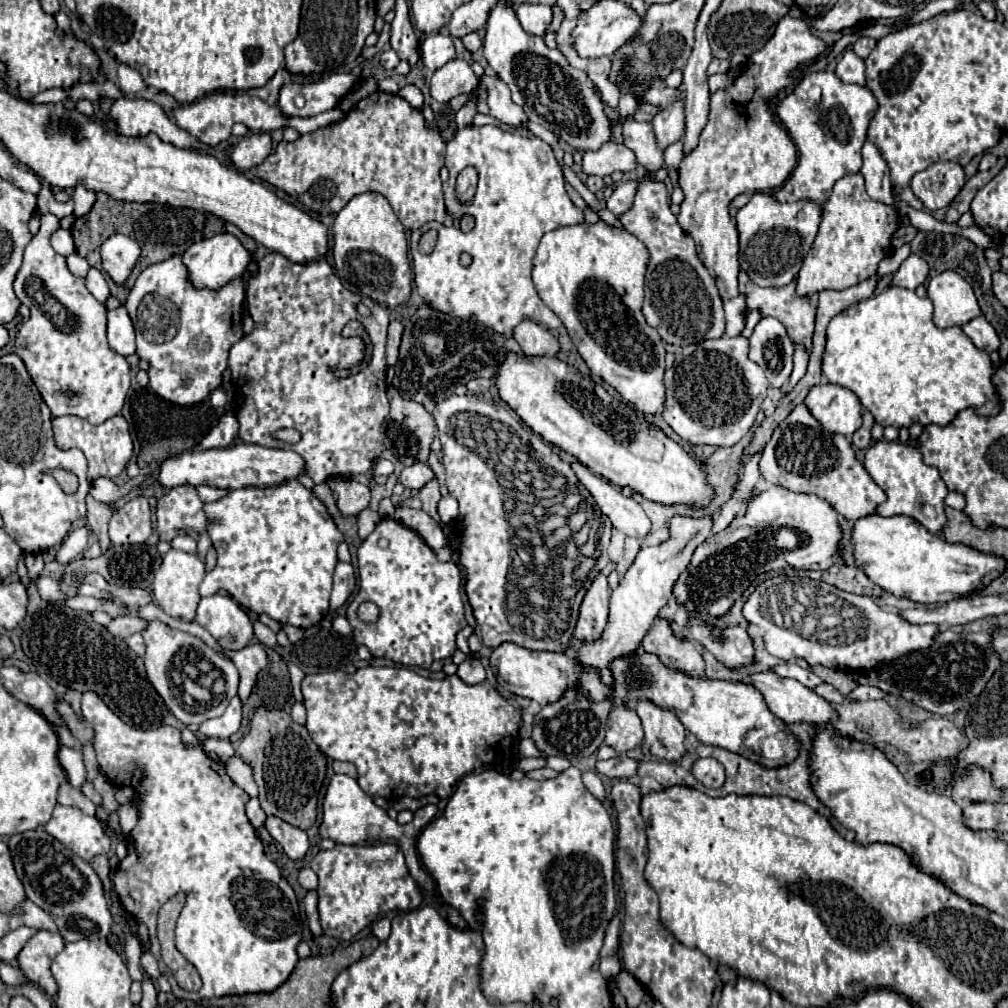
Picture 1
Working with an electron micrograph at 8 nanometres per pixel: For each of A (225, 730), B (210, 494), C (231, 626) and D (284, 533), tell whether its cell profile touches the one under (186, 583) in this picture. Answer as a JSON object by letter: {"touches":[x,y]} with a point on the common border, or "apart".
{"A":"apart","B":"apart","C":{"touches":[197,608]},"D":{"touches":[199,585]}}

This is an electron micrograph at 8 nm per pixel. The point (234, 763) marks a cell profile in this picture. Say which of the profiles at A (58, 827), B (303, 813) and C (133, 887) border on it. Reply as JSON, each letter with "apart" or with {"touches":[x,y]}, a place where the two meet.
{"A":"apart","B":{"touches":[252,772]},"C":{"touches":[236,783]}}

